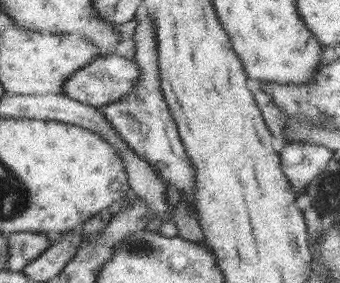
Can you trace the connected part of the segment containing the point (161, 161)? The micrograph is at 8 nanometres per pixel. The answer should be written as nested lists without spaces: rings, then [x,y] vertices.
[[[145,16],[139,22],[134,37],[135,56],[134,61],[139,67],[140,73],[136,85],[132,91],[115,102],[109,103],[99,111],[107,119],[107,122],[120,134],[120,137],[145,160],[153,171],[163,180],[166,186],[173,184],[175,188],[183,190],[187,196],[187,201],[193,206],[196,214],[196,204],[194,201],[194,170],[191,165],[191,158],[187,156],[181,137],[178,135],[176,121],[171,116],[168,104],[164,99],[160,87],[160,72],[158,65],[157,39],[155,35],[155,25],[151,18]]]

